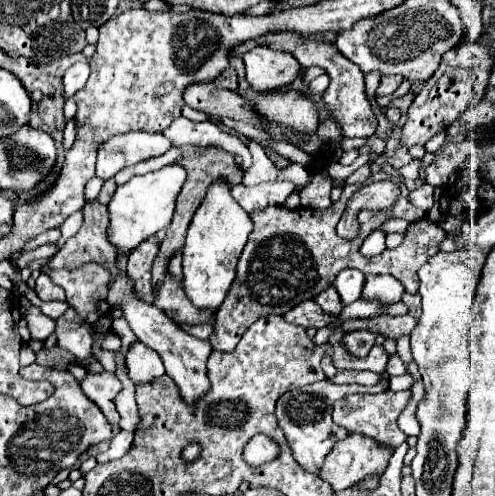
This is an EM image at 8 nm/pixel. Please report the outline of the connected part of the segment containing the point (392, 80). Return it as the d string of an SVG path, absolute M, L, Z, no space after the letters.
M385 76L385 78L381 78L381 84L379 84L377 94L379 96L393 96L401 82L403 82L401 76Z

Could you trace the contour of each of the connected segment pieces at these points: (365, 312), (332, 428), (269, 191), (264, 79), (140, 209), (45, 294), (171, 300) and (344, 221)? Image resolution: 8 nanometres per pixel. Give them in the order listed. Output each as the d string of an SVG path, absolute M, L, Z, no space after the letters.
M357 300L355 304L349 304L343 308L339 316L339 322L353 320L353 318L369 318L369 316L377 316L379 314L379 306L377 302L365 302L365 300Z
M382 376L377 386L357 386L357 384L351 384L351 386L337 386L333 384L331 380L321 380L321 382L315 382L315 384L309 384L309 386L303 386L299 390L289 390L285 392L279 400L277 400L277 420L279 420L279 426L283 428L285 436L287 436L287 442L293 450L293 456L295 460L307 470L307 472L313 472L319 476L321 472L321 466L329 454L329 450L333 450L333 446L337 442L341 442L341 438L347 438L347 430L337 426L333 420L331 420L331 408L333 408L333 402L339 400L339 398L345 398L349 394L355 394L355 392L365 392L365 394L379 394L379 392L387 392L389 390L388 381Z
M277 182L277 184L257 184L257 186L233 186L233 198L243 202L243 210L257 212L269 206L283 206L287 196L295 190L291 182Z
M255 46L243 56L247 80L255 90L273 90L293 82L301 66L291 52L271 50L269 46Z
M167 164L161 170L153 170L143 176L133 176L123 186L117 186L117 192L109 204L109 214L111 214L109 238L119 248L119 256L129 250L135 250L145 238L169 226L175 214L177 194L181 192L185 178L187 170L181 164Z
M41 273L35 280L35 291L42 301L64 301L65 290L57 284L53 284L53 280L49 276Z
M169 270L163 278L161 284L157 284L157 296L155 296L155 304L179 326L189 324L209 324L215 318L215 310L197 310L197 306L193 306L189 302L189 298L185 298L185 290L181 286L183 280L177 280Z
M347 208L347 212L343 214L343 218L339 220L337 224L337 234L341 234L341 238L357 238L359 234L359 222L357 222L357 216Z

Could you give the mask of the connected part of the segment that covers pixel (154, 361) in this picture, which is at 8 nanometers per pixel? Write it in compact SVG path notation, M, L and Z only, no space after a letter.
M135 340L129 344L129 350L125 354L129 378L137 382L149 382L157 376L163 376L163 362L161 356L155 350L149 350L149 346L141 344L141 340Z

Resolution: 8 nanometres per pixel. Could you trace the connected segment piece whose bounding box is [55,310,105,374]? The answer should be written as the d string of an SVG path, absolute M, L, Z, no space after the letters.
M67 310L57 320L57 344L65 350L69 350L75 356L75 362L85 366L91 374L103 374L105 368L93 354L93 340L89 334L89 324L85 324L83 318L77 316L75 310Z

